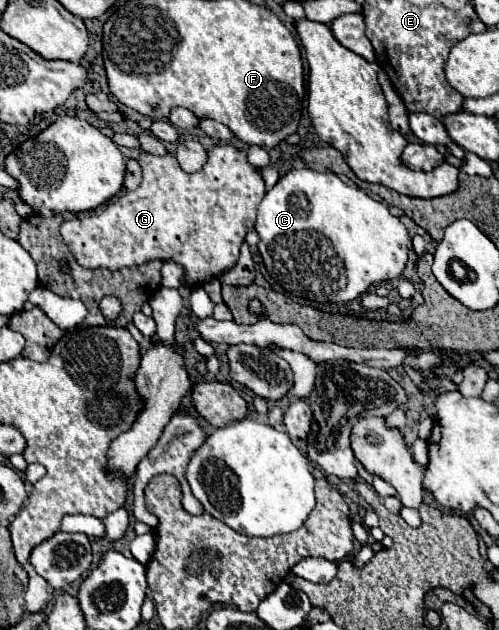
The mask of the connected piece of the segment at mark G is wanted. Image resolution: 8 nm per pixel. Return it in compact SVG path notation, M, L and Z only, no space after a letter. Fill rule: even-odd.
M214 145L208 151L206 165L196 173L186 173L178 165L172 153L162 157L144 153L138 157L142 167L142 183L134 191L126 191L118 201L110 203L100 215L86 219L70 219L62 223L62 239L76 257L76 261L86 269L110 269L118 271L122 267L136 267L148 261L172 261L184 267L182 285L192 289L200 287L222 273L232 269L238 261L244 237L256 223L256 209L266 195L266 183L258 167L248 163L246 151L234 145Z

